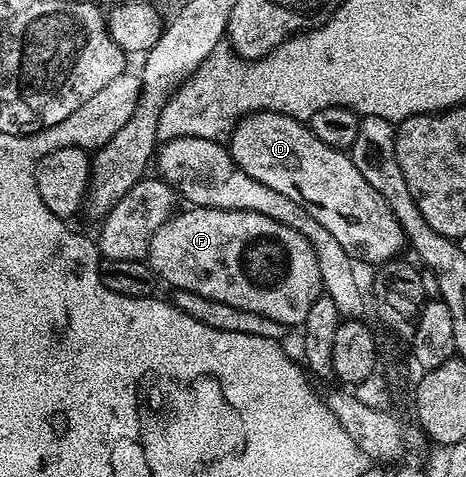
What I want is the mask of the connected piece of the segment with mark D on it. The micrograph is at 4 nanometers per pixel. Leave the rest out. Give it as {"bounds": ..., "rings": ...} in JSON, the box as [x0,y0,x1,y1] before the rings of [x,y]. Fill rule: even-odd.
{"bounds":[229,112,405,264],"rings":[[[260,112],[241,119],[230,131],[230,138],[229,153],[236,166],[275,192],[281,192],[293,200],[293,204],[305,208],[305,212],[313,216],[313,220],[317,220],[317,224],[321,224],[321,228],[333,236],[335,244],[345,248],[348,254],[374,264],[386,264],[402,255],[399,253],[403,246],[405,250],[405,235],[385,200],[376,190],[369,188],[369,180],[357,172],[344,151],[329,148],[329,144],[321,144],[321,140],[317,140],[317,136],[313,136],[311,129],[300,119],[291,118],[287,114]]]}

